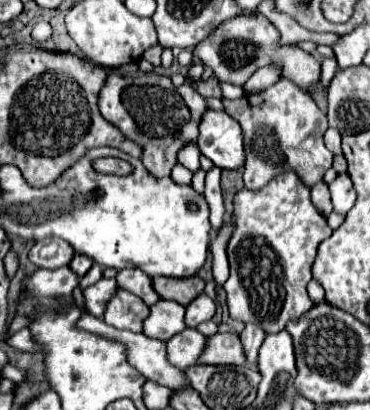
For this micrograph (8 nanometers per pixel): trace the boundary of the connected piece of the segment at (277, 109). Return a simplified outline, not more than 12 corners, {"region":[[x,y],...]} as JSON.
{"region":[[292,81],[222,99],[244,133],[244,185],[332,167],[328,119]]}

